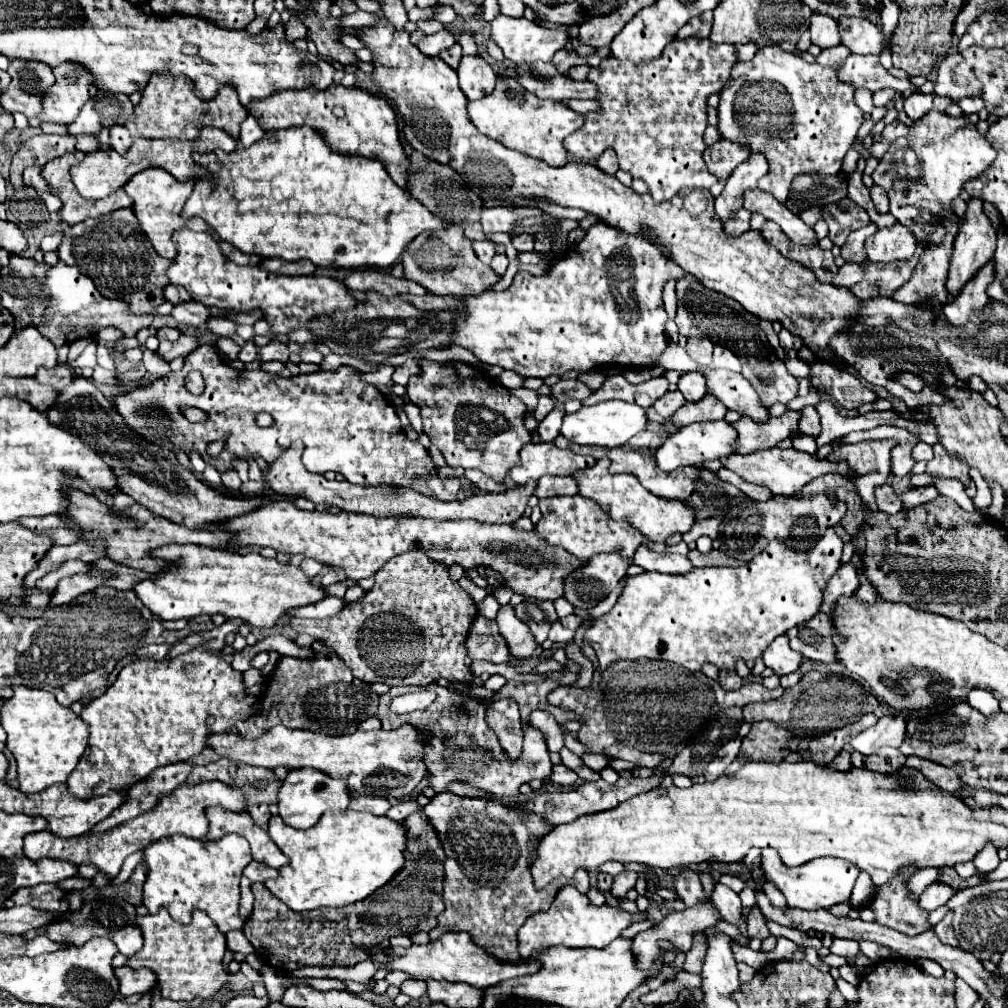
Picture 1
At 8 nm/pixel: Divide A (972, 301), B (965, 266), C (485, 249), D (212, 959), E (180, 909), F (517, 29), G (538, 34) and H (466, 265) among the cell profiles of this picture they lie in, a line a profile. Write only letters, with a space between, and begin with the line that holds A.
A
B
C
D
E
F G
H

